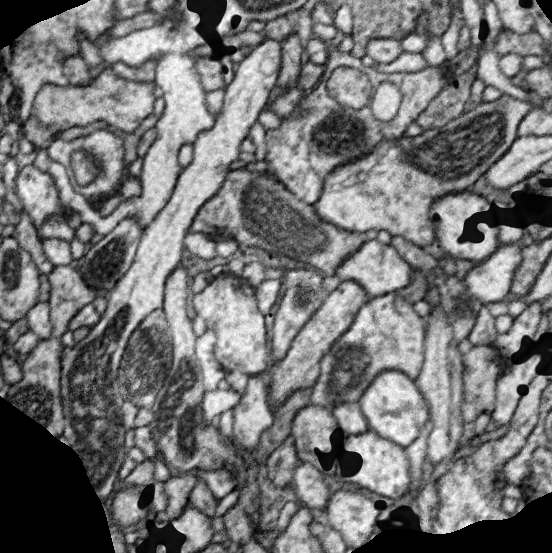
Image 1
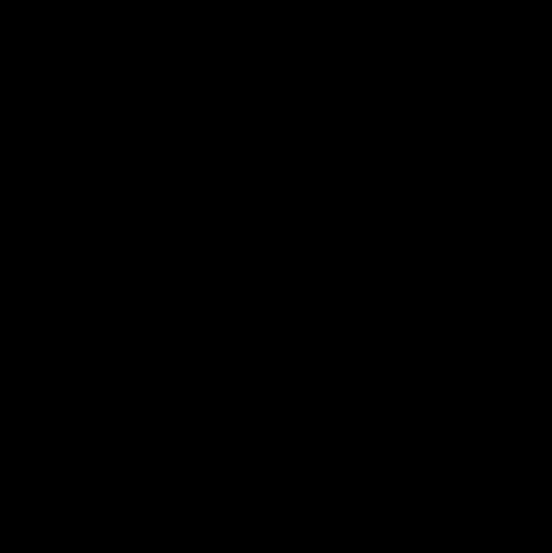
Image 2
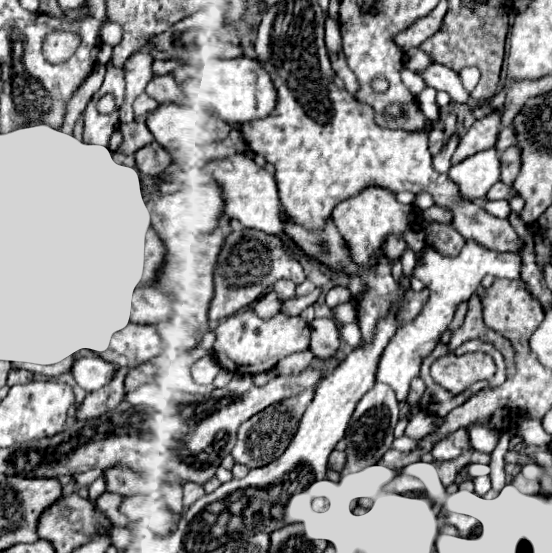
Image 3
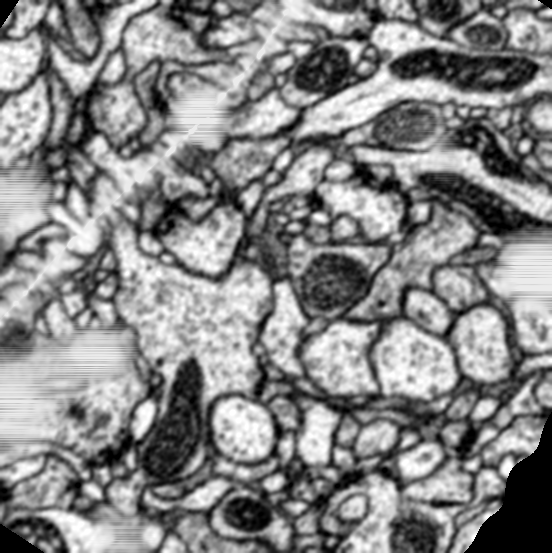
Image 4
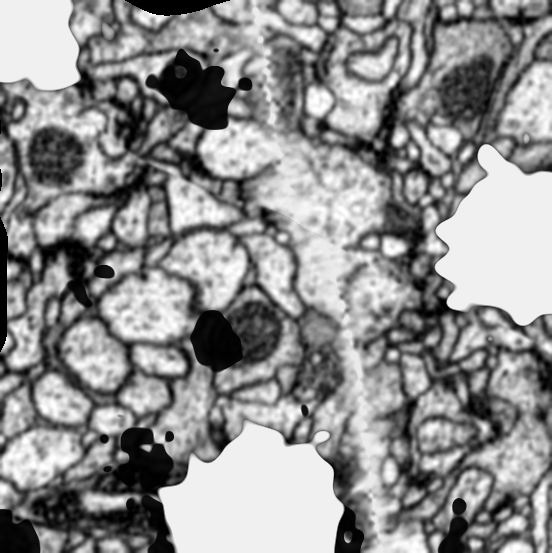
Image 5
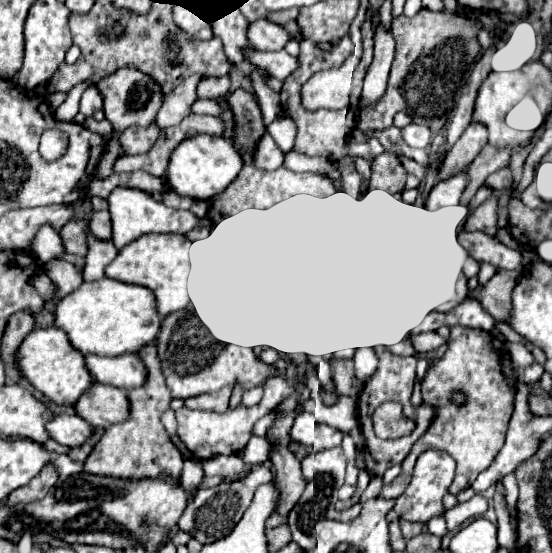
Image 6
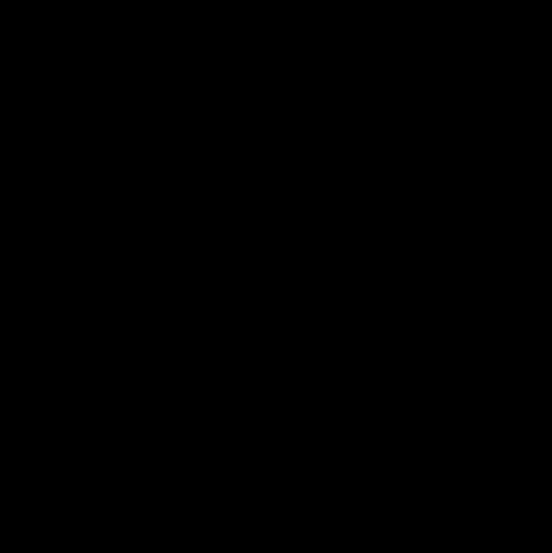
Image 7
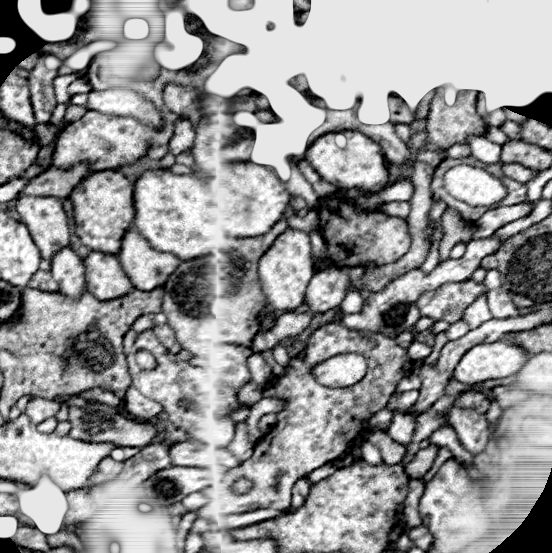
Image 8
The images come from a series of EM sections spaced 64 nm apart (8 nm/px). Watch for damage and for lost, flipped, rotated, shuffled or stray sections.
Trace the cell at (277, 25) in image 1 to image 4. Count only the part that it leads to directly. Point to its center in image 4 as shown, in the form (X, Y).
(24, 259)

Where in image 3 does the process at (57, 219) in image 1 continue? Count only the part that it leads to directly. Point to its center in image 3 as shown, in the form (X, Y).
(458, 443)

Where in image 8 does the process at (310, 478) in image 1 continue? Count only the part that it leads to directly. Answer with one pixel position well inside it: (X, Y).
(68, 269)

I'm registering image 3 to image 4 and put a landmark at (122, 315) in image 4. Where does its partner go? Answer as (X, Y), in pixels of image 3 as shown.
(407, 123)

